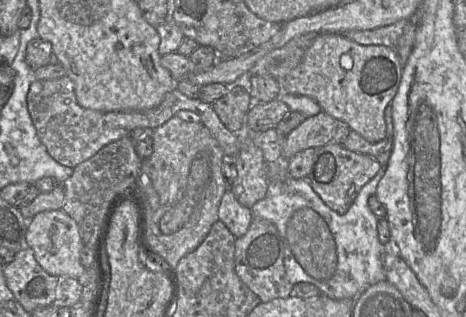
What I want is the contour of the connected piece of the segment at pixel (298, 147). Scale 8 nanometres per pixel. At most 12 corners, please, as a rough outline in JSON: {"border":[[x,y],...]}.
{"border":[[324,111],[285,138],[282,160],[334,142],[337,121]]}

